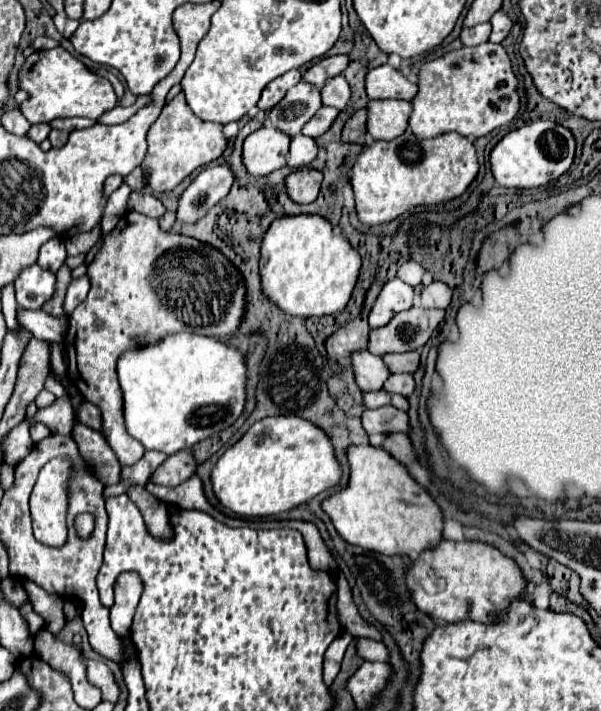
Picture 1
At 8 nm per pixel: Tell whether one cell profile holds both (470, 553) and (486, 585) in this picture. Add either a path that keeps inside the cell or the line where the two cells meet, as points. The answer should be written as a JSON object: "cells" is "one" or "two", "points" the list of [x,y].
{"cells":"one","points":[[482,567]]}

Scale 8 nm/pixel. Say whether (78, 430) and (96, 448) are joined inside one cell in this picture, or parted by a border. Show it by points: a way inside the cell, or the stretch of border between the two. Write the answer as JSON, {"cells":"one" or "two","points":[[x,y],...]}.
{"cells":"one","points":[[84,443]]}

